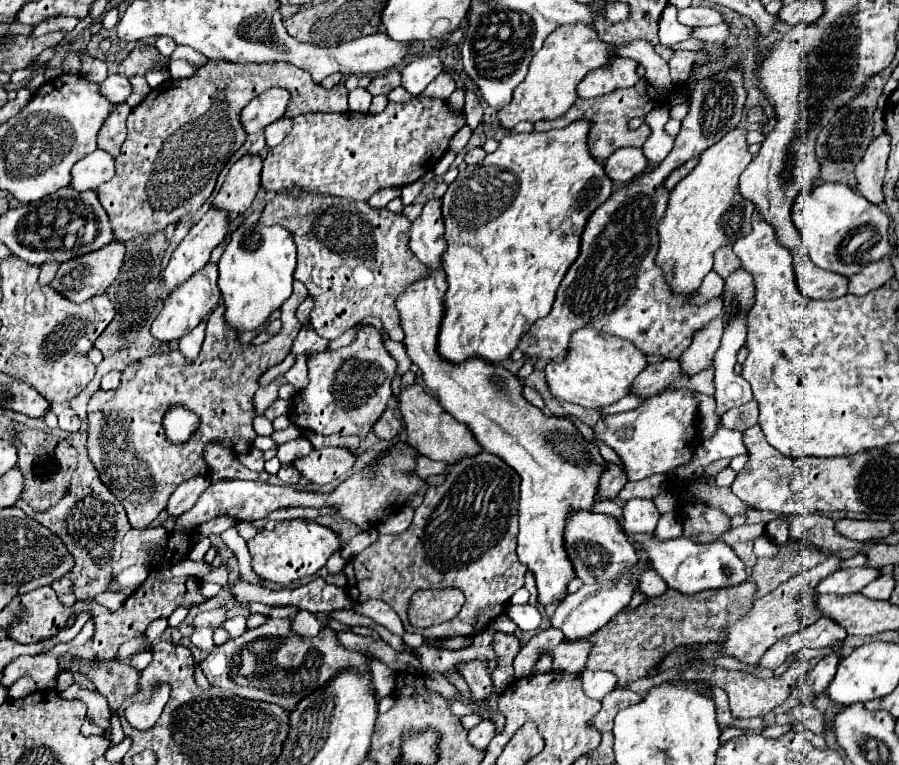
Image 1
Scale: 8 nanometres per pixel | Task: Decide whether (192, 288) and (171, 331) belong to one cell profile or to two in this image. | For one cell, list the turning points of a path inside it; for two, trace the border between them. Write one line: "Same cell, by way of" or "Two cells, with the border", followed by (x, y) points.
Same cell, by way of (192, 300)

